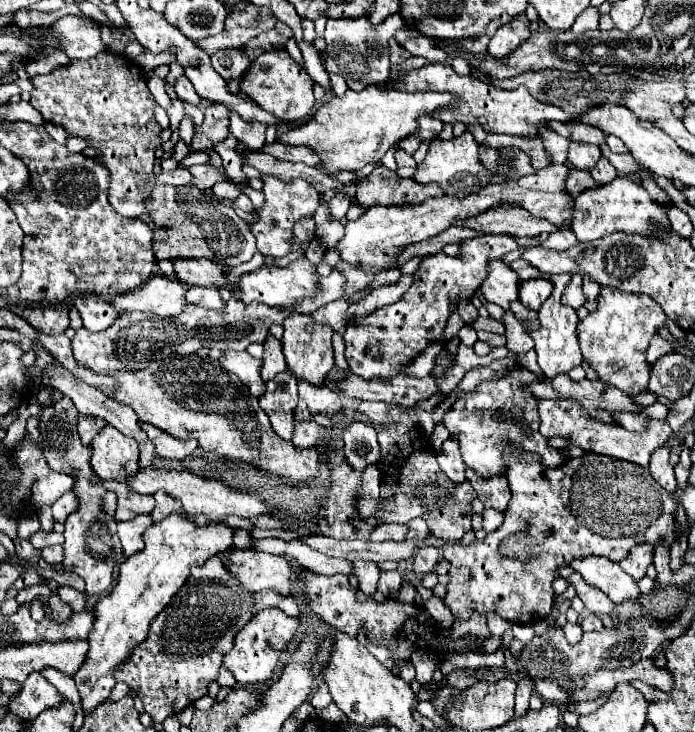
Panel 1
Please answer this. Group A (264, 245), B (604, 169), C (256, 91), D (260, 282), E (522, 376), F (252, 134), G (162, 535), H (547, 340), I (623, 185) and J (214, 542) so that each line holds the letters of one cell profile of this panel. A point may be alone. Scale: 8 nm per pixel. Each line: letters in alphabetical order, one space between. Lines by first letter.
A
B
C
D
E
F
G J
H
I

